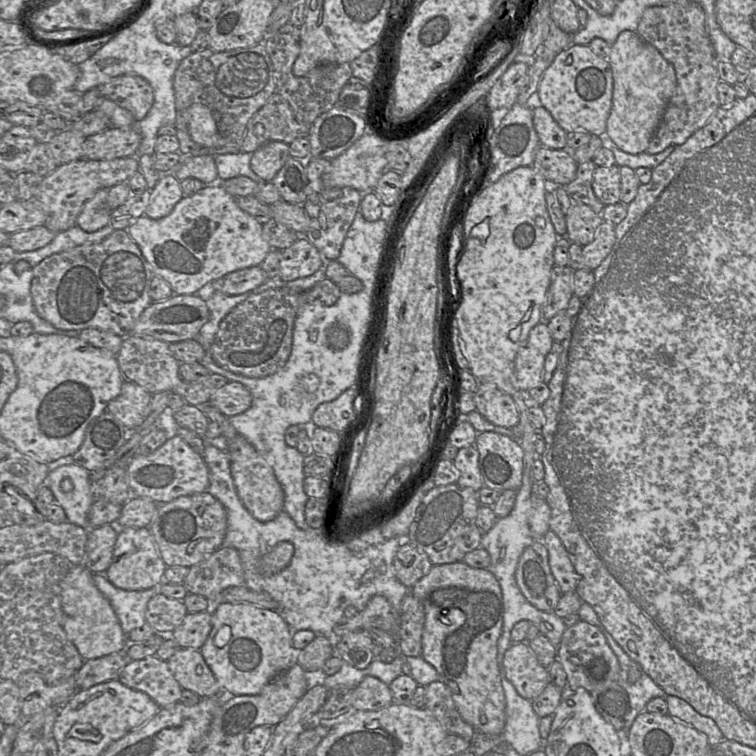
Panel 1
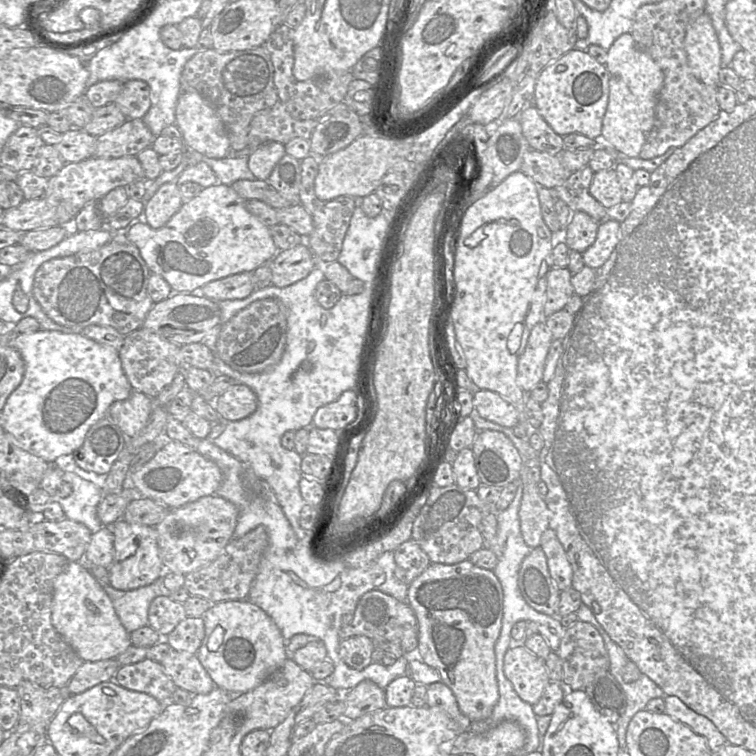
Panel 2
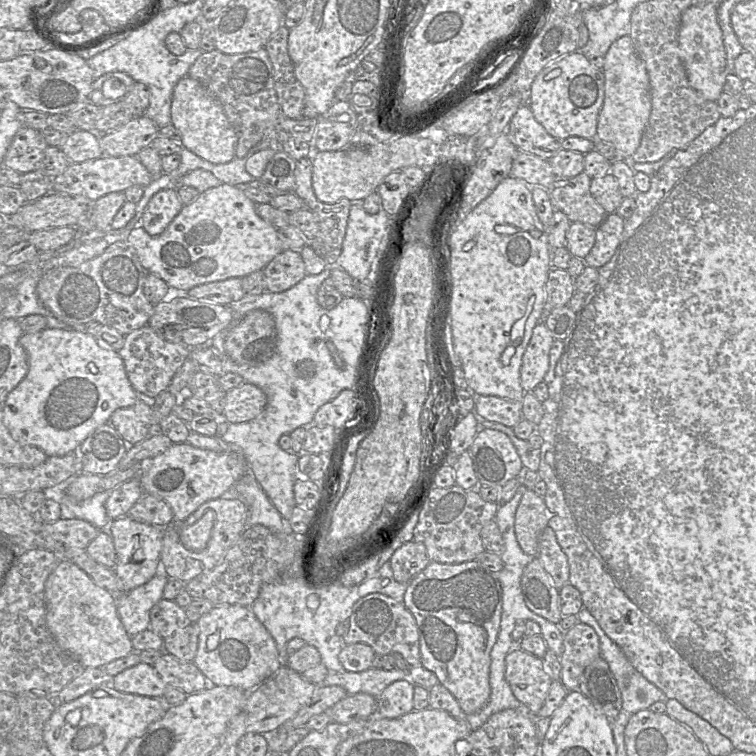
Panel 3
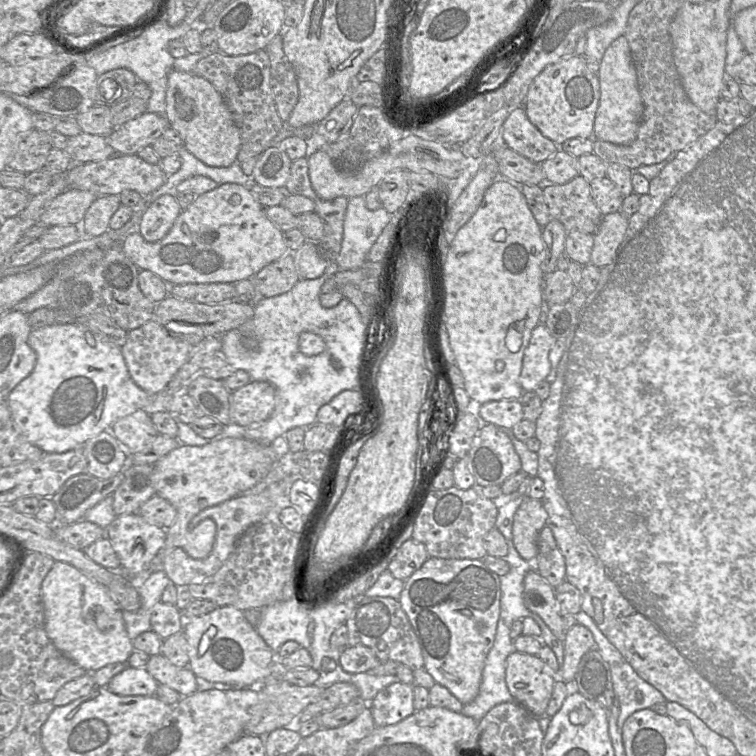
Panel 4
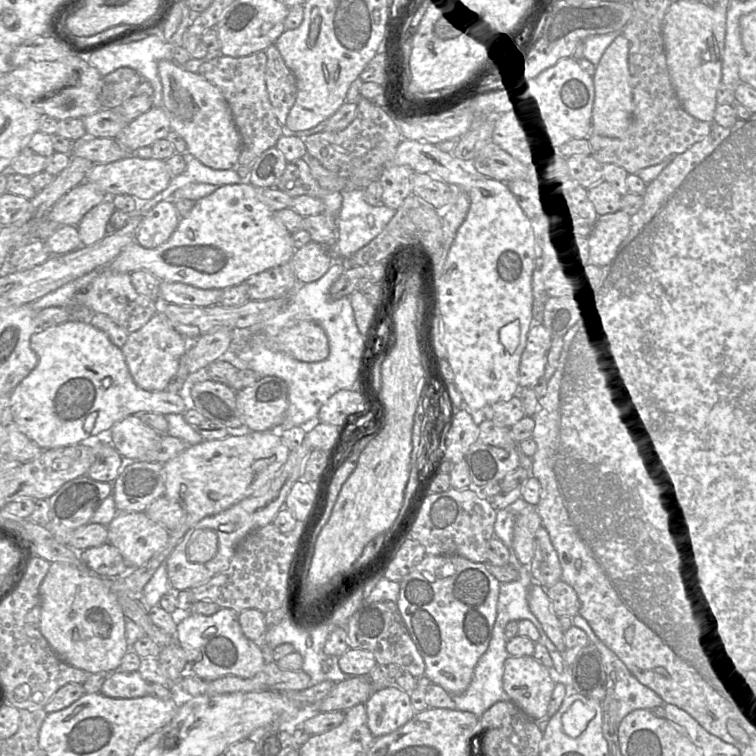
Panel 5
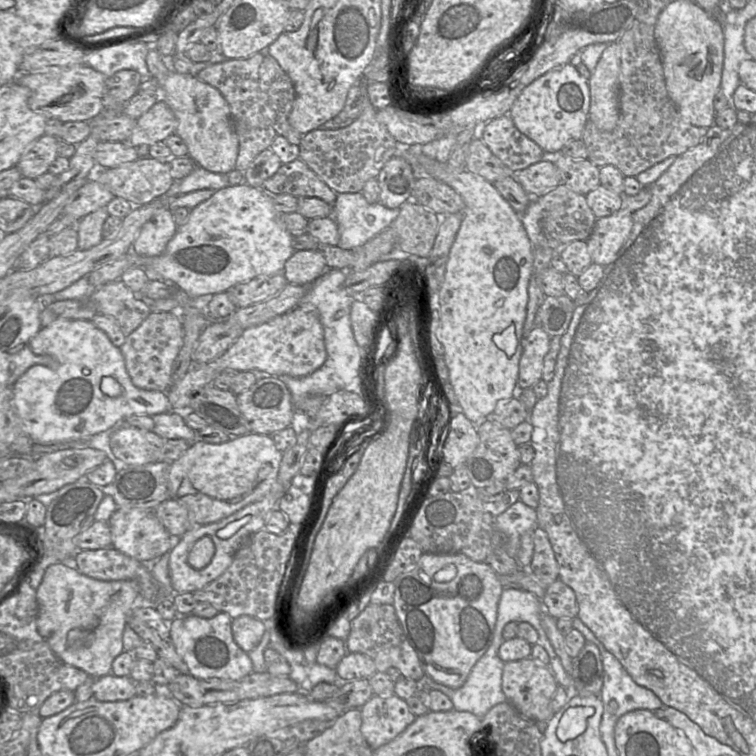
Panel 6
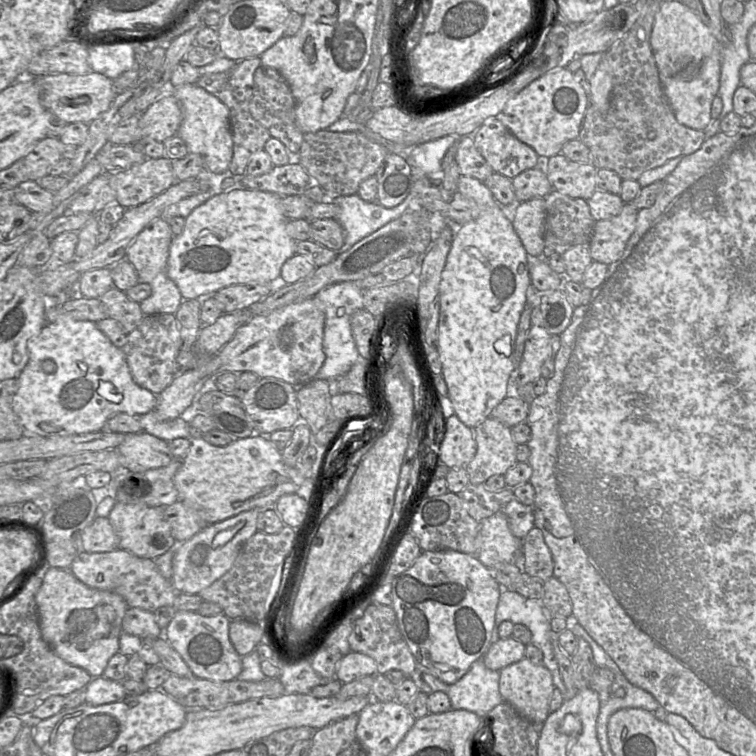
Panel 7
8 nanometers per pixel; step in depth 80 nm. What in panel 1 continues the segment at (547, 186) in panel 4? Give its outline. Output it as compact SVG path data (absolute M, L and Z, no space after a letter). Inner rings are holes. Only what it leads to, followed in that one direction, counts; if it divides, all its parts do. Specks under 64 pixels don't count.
M592 160L579 164L574 180L558 187L563 187L567 192L571 200L571 207L573 204L585 204L597 214L602 214L604 207L608 205L603 205L592 189L593 173L596 167Z

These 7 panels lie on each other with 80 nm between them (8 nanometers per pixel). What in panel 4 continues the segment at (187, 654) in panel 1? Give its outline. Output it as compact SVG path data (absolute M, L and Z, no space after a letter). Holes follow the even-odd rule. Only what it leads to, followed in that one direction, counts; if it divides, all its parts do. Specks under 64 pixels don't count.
M161 653L150 656L146 670L159 684L176 690L182 697L192 695L201 688L201 680L191 669L173 665Z

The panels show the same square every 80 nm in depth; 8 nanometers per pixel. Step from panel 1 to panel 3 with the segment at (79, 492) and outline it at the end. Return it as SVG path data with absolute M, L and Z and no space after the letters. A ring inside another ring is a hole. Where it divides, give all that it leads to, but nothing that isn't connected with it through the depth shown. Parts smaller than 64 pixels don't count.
M111 491L96 493L91 498L75 503L66 494L61 500L62 518L76 518L85 520L99 530L107 530L112 519L107 515L105 504Z

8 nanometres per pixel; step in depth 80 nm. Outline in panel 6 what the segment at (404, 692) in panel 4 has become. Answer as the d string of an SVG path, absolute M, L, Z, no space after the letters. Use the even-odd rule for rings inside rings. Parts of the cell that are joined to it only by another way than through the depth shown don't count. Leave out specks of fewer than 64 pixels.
M395 694L387 698L373 695L360 710L362 718L360 731L373 751L400 735L416 718L410 712L407 702Z

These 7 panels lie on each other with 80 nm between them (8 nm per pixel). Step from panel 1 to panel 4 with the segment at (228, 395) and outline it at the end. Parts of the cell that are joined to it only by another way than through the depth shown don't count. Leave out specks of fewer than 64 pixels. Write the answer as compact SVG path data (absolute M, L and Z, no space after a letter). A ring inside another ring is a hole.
M251 381L230 394L232 423L243 427L266 421L277 405L277 390L266 381Z

